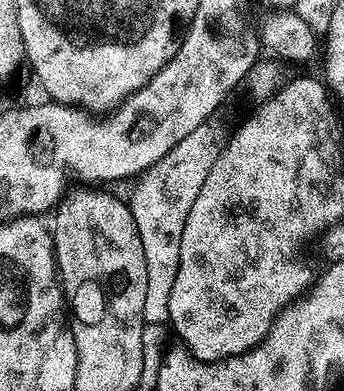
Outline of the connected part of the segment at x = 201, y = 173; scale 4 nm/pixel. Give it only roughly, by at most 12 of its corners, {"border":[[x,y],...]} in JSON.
{"border":[[195,129],[137,176],[145,324],[169,322],[189,194],[213,166]]}

